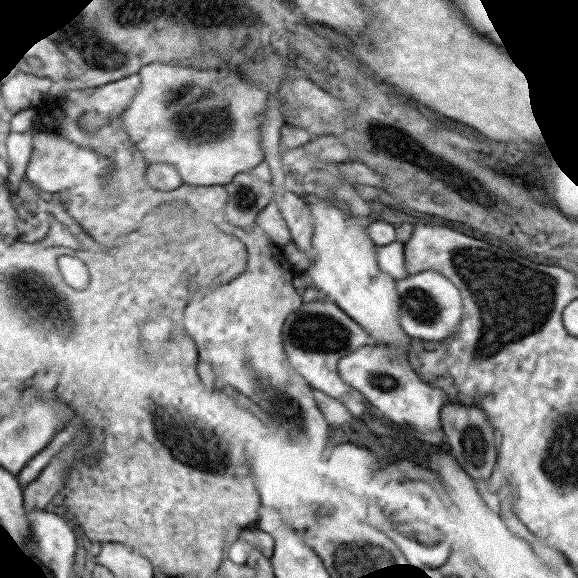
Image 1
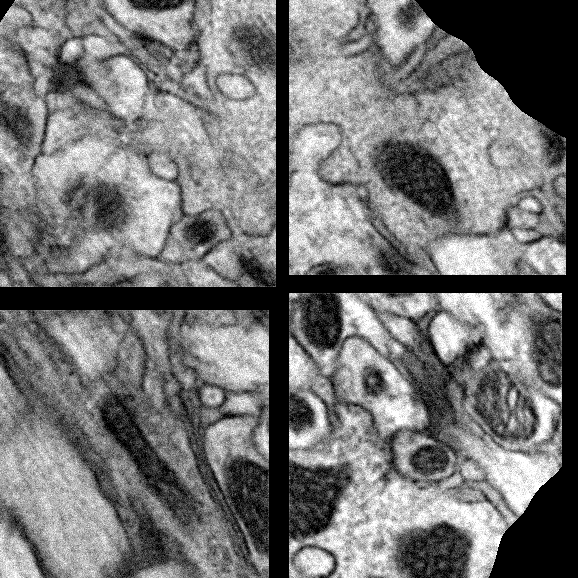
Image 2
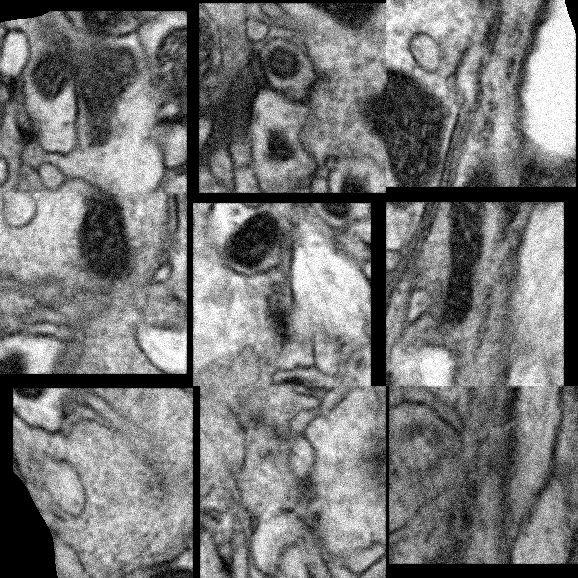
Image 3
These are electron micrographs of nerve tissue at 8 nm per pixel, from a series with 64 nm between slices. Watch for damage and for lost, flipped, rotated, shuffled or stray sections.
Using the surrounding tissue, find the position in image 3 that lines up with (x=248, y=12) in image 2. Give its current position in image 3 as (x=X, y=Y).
(x=144, y=519)

